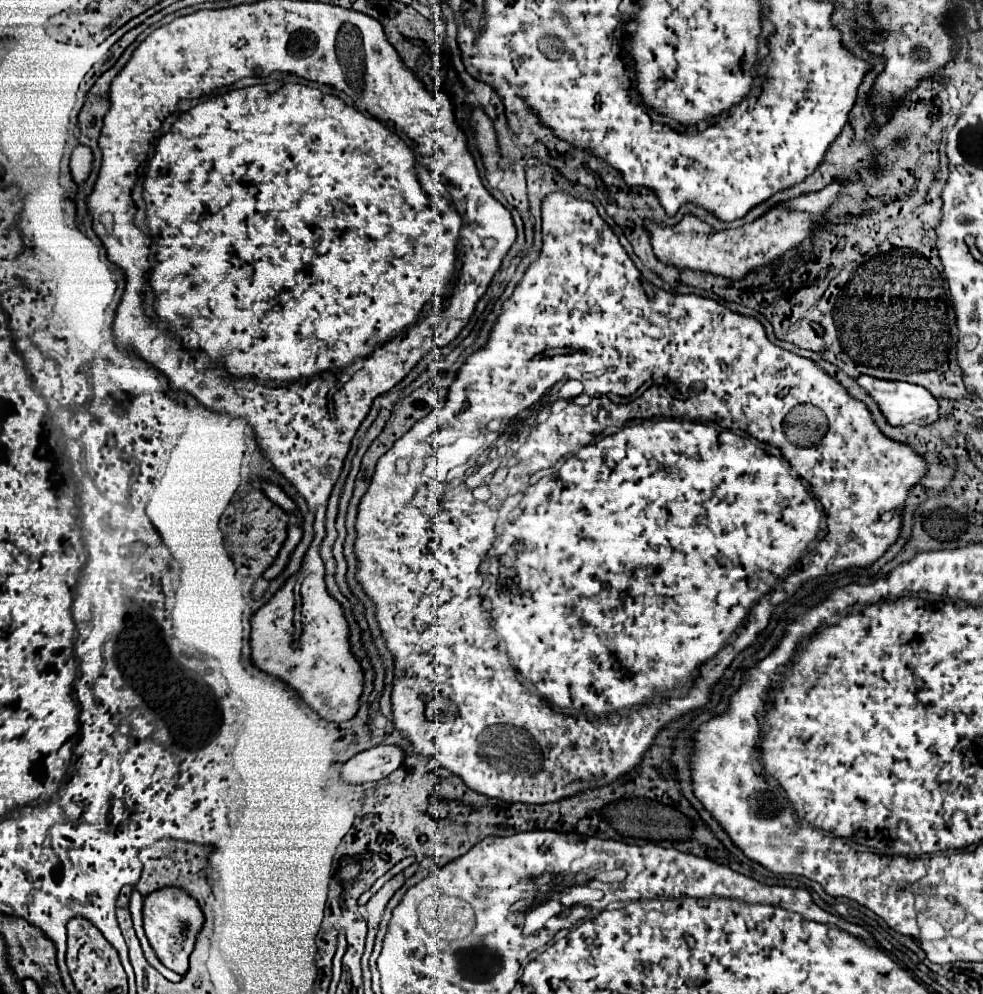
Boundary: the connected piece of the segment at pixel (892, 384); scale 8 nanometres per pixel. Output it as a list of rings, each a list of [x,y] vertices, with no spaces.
[[[859,376],[857,382],[873,396],[893,426],[933,424],[939,420],[939,400],[923,386],[873,376]]]

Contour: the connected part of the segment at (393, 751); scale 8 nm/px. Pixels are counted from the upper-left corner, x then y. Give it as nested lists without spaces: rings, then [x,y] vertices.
[[[375,746],[341,766],[341,778],[347,784],[377,782],[397,770],[403,762],[403,750],[397,746]]]

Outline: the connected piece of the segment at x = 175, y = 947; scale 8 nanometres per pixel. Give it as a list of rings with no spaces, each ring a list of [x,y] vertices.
[[[159,888],[157,892],[151,892],[145,896],[143,902],[143,928],[149,938],[149,944],[157,952],[159,960],[179,972],[185,974],[189,968],[189,954],[193,952],[197,934],[201,932],[205,922],[205,916],[201,912],[201,906],[197,906],[197,900],[189,896],[187,892],[181,892],[179,888]]]

